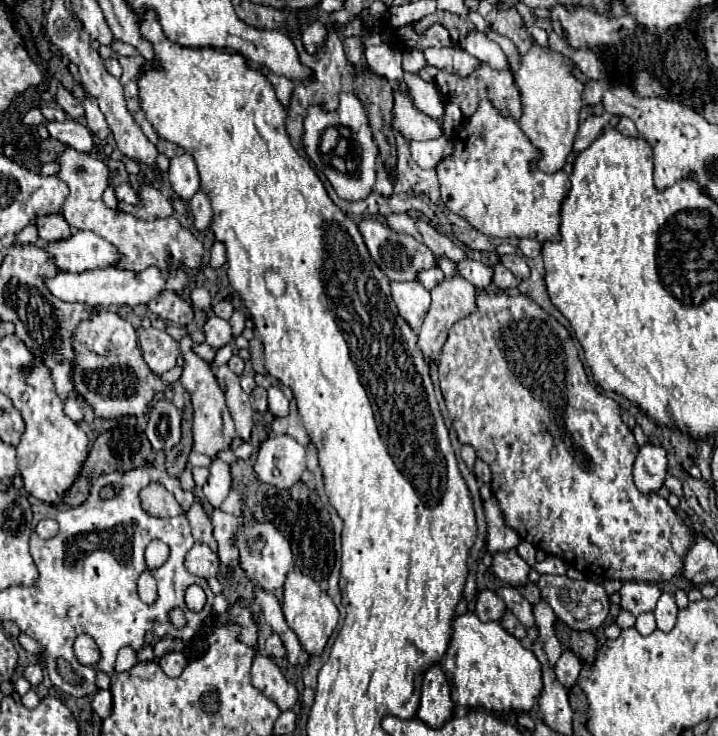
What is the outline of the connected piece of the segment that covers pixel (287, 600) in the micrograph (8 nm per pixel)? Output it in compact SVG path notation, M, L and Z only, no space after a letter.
M291 570L287 574L285 596L283 596L283 612L285 612L289 628L297 634L303 650L309 656L317 656L317 654L323 652L329 636L333 634L333 630L335 630L335 626L339 622L339 610L333 604L331 596L323 594L319 584L313 578L301 574L299 570Z

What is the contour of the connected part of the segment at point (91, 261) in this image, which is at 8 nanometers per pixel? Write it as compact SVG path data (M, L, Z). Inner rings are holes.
M79 230L67 240L43 244L43 248L53 256L57 268L65 272L109 268L121 260L121 252L117 252L113 244L89 230Z

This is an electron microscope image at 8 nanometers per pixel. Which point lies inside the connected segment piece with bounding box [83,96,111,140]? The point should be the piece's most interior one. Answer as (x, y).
(96, 122)

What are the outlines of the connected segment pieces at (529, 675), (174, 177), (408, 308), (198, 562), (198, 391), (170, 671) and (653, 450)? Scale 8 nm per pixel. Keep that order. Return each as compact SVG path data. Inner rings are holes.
M467 612L453 620L453 636L445 656L439 662L451 684L451 698L465 708L483 708L489 712L531 712L543 682L541 664L535 654L505 632L499 622L481 622Z
M191 154L171 158L171 166L167 178L175 190L175 194L183 200L191 200L199 190L199 172Z
M413 280L413 282L391 282L391 296L397 302L399 314L417 332L423 324L423 318L429 310L429 304L431 304L429 290L425 290L423 284L417 280Z
M195 542L195 546L187 552L185 566L191 574L201 576L201 578L211 578L211 576L219 574L219 558L203 542Z
M183 338L179 342L183 358L185 358L185 366L183 366L183 374L181 374L179 382L191 394L191 402L193 402L193 410L195 410L193 450L199 454L207 454L211 460L215 460L219 452L231 448L231 442L235 438L235 426L233 426L233 420L231 420L227 404L225 404L225 396L217 384L217 378L215 378L211 366L191 350L193 344L195 342L191 338Z
M169 652L169 654L161 656L161 660L159 660L159 666L163 668L163 672L171 678L177 678L183 672L185 664L187 664L187 660L181 652Z
M645 444L633 464L633 480L641 492L657 492L667 478L667 454L655 444Z

